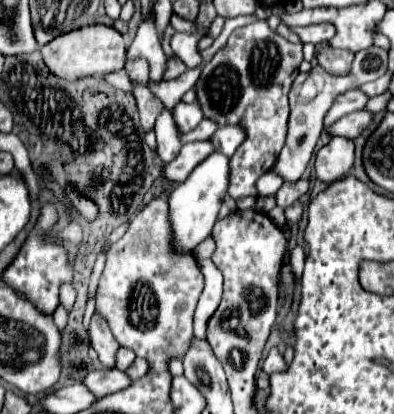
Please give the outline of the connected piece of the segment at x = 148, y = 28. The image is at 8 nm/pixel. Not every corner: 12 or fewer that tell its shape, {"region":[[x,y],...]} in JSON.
{"region":[[154,20],[138,26],[128,58],[150,62],[150,82],[162,82],[168,58]]}

